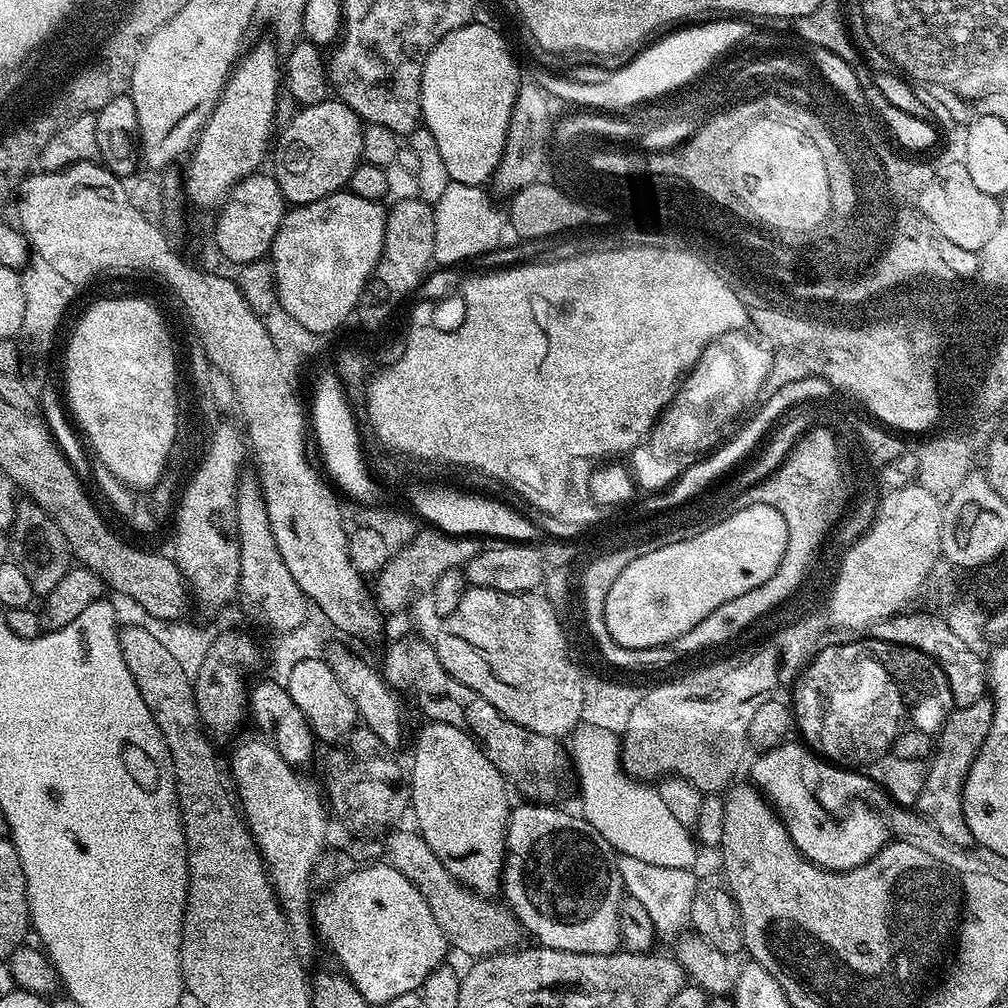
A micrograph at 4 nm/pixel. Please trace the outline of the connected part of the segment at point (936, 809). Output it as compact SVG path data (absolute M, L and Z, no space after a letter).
M988 698L969 700L961 705L961 708L960 705L953 707L952 713L948 715L946 722L940 727L940 731L935 737L930 767L914 808L954 847L968 848L976 844L976 839L974 834L970 834L970 826L966 826L964 783L968 777L970 766L986 742L986 734L990 734L994 710L991 699Z

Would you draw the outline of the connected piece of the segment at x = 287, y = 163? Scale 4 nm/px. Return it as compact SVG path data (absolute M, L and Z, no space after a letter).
M335 98L317 104L305 104L296 111L300 112L294 113L289 118L288 125L281 132L279 129L274 140L274 151L270 156L270 160L276 163L274 175L278 186L282 190L285 201L292 206L318 202L330 194L341 191L347 185L350 174L354 174L356 167L362 163L362 134L365 130L360 116L354 114L350 106Z

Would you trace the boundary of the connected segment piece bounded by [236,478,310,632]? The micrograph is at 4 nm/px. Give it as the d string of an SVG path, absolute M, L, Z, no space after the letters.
M243 479L237 488L236 533L239 538L238 605L240 604L248 617L267 631L272 628L283 628L285 632L295 630L305 623L310 604L278 552L277 542L274 540L273 531L270 530L264 496L255 479Z

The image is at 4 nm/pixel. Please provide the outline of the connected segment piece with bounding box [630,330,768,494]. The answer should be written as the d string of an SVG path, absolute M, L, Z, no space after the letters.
M747 331L727 332L706 345L696 365L676 389L676 397L672 399L674 406L668 406L660 413L651 432L630 453L630 471L639 491L655 494L668 488L688 467L708 456L709 452L729 435L728 427L740 420L736 412L740 412L740 408L744 408L744 404L752 400L752 392L760 388L764 372L768 372L768 352L764 352L764 344L756 348L756 344L752 344L752 334Z

